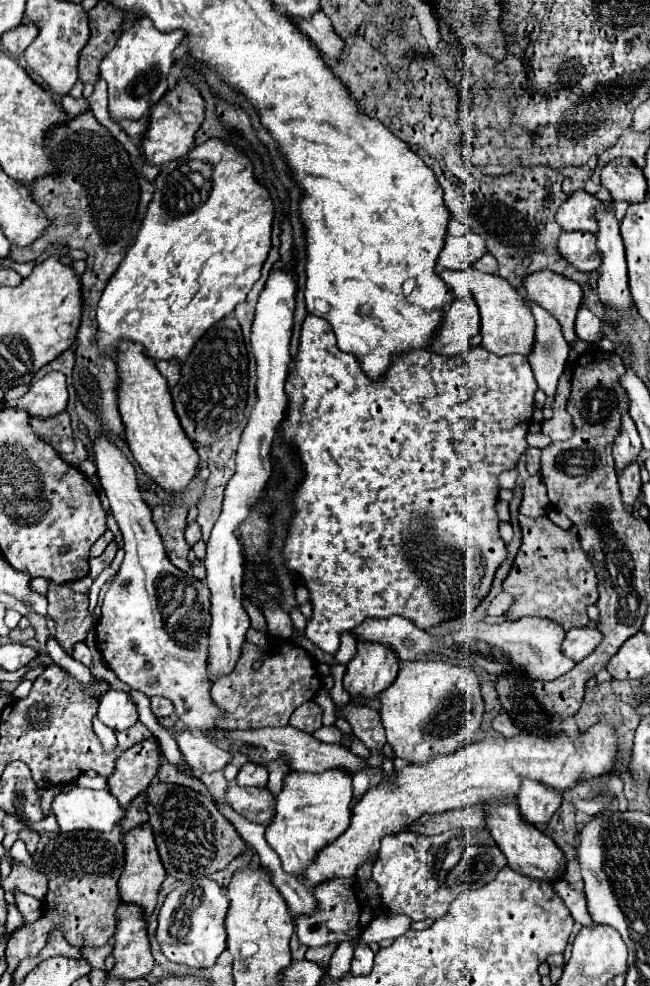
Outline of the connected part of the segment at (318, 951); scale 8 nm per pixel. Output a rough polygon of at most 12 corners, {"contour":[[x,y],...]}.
{"contour":[[336,944],[308,948],[309,961],[329,967]]}

